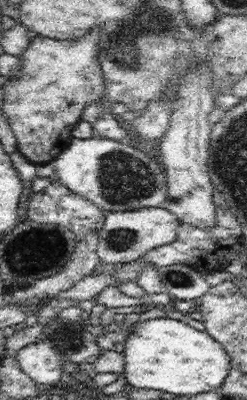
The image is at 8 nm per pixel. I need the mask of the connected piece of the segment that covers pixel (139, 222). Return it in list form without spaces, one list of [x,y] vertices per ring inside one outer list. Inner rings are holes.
[[[164,206],[152,208],[138,208],[126,212],[107,212],[105,226],[98,231],[97,253],[99,266],[102,264],[129,263],[139,259],[145,252],[172,244],[178,237],[181,221],[178,217]]]

